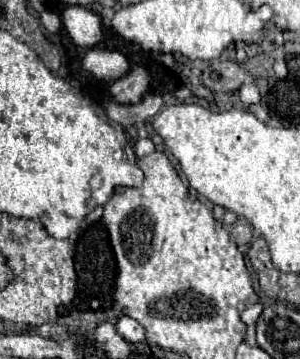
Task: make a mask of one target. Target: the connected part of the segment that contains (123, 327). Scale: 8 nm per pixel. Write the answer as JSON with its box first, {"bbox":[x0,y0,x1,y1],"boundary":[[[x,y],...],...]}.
{"bbox":[115,317,145,343],"boundary":[[[121,317],[117,323],[115,323],[115,329],[117,333],[129,341],[129,343],[137,343],[137,341],[143,341],[145,339],[145,331],[143,327],[135,321],[135,319],[129,319],[129,317]]]}

